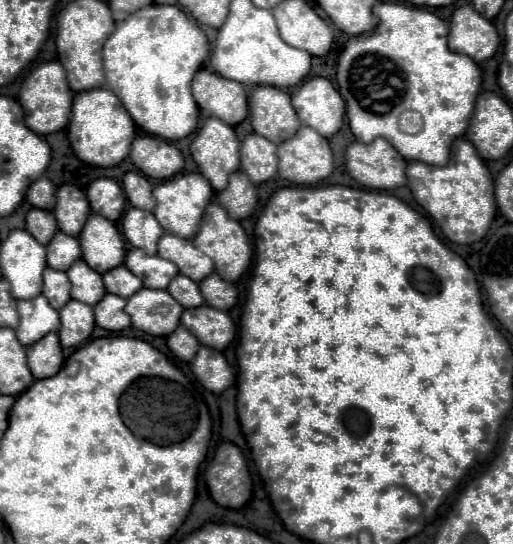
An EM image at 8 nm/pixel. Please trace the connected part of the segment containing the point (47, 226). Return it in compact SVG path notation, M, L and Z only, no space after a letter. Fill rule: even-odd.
M30 209L30 213L26 215L26 229L40 241L40 243L48 243L52 239L52 235L58 231L56 219L52 211L40 211L40 209Z

